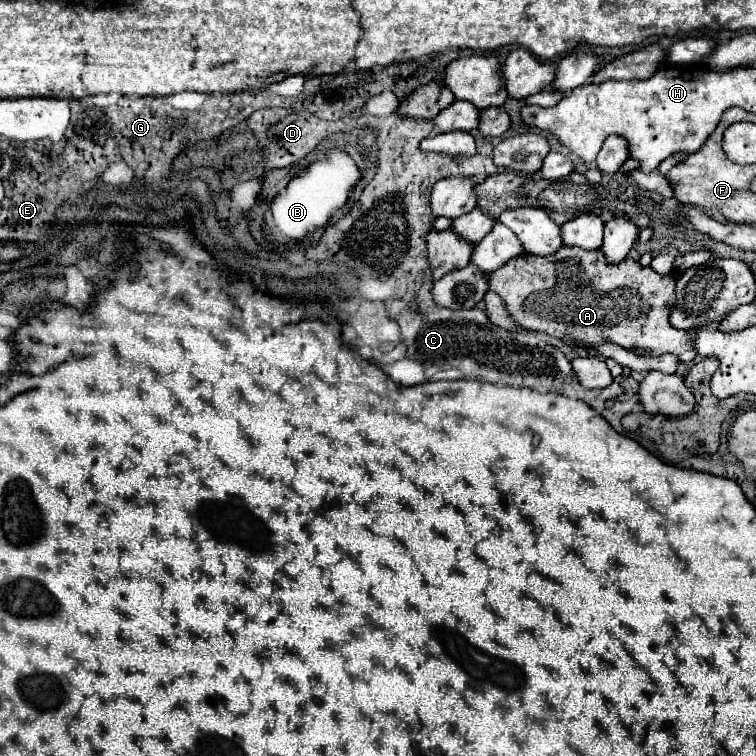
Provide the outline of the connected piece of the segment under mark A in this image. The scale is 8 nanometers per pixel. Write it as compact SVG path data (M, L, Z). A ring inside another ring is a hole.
M561 246L559 252L551 256L517 256L499 270L489 272L487 282L507 302L509 314L521 328L547 332L555 338L567 334L581 344L601 344L603 340L611 340L627 350L655 356L671 352L681 362L691 362L695 358L695 348L691 344L695 330L677 330L669 324L669 312L675 304L675 274L659 276L651 268L641 268L637 260L625 258L619 264L609 266L601 250Z

